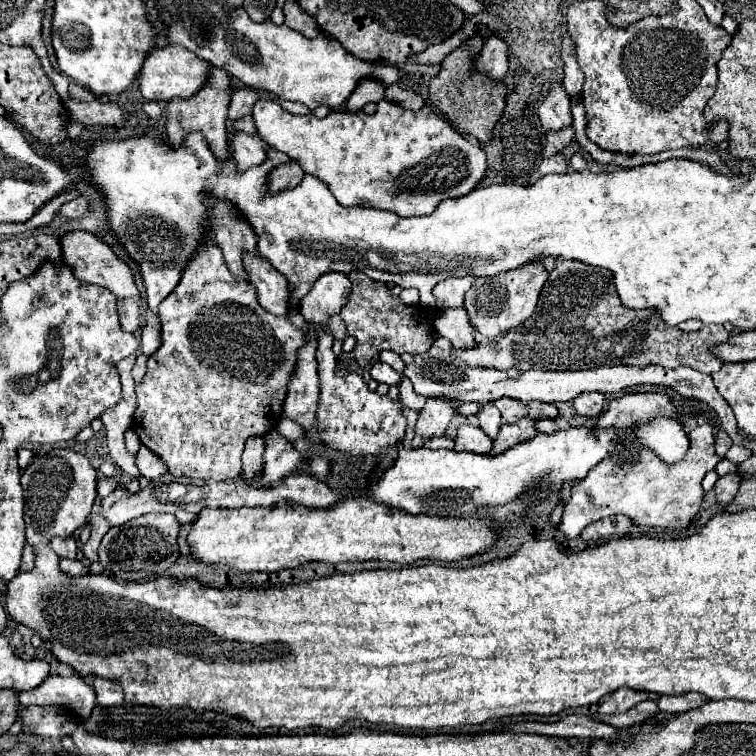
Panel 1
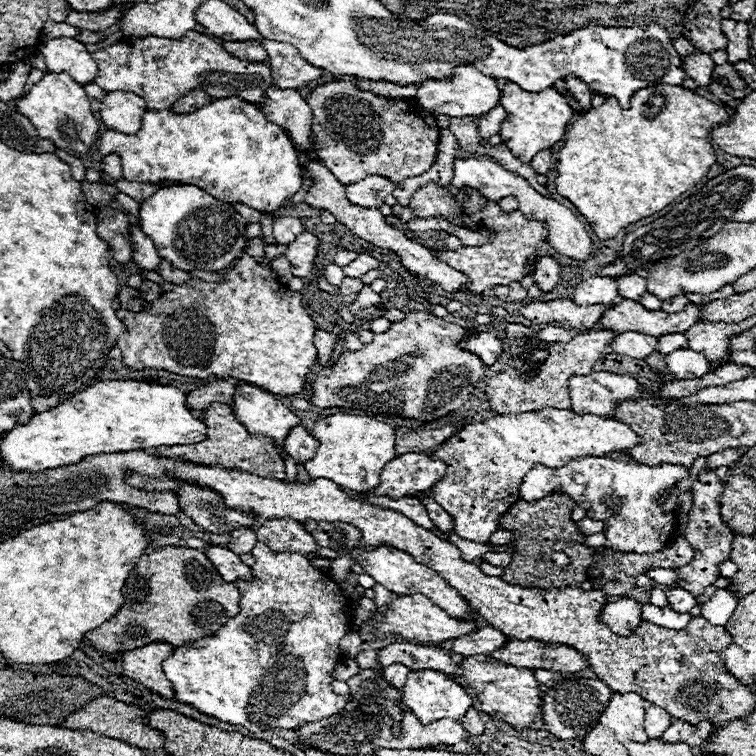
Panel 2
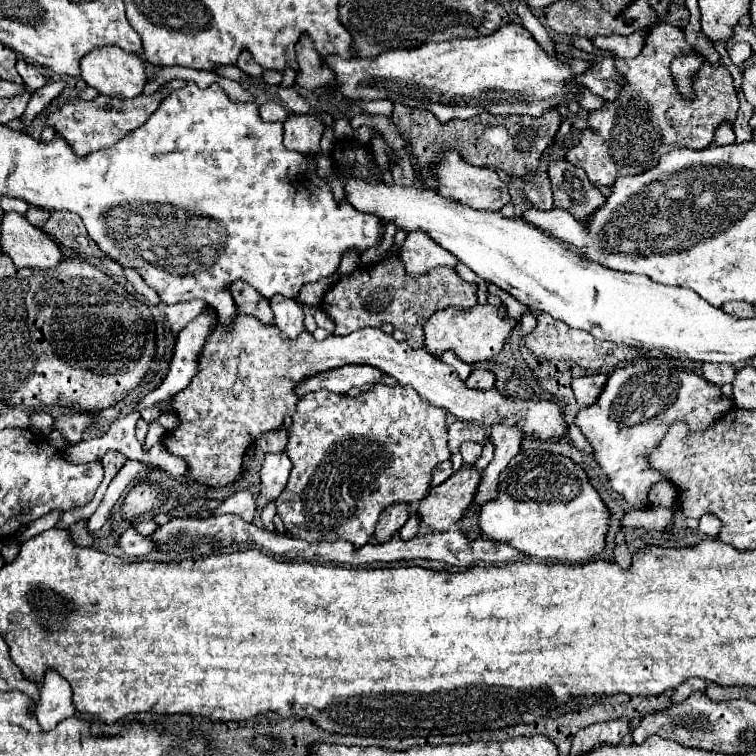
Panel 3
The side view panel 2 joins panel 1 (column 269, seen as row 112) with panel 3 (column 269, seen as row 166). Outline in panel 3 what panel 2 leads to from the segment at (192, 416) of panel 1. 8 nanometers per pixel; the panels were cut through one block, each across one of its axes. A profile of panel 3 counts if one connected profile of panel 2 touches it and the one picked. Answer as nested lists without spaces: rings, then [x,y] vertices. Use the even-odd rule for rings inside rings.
[[[236,314],[234,330],[226,332],[220,324],[214,326],[214,332],[208,336],[202,354],[198,358],[200,372],[198,376],[190,382],[188,388],[178,392],[172,402],[174,402],[174,412],[180,418],[180,426],[172,432],[168,432],[162,440],[162,444],[176,456],[184,458],[190,466],[188,474],[188,484],[198,484],[198,486],[226,486],[232,484],[242,468],[242,458],[250,444],[256,440],[258,434],[264,434],[268,430],[274,430],[282,426],[284,416],[292,416],[296,412],[298,396],[294,394],[294,388],[298,382],[302,382],[308,376],[314,376],[318,372],[326,372],[332,368],[340,368],[346,364],[368,364],[384,374],[392,376],[398,380],[398,384],[408,384],[412,386],[422,398],[426,398],[430,404],[440,406],[454,414],[458,420],[470,420],[470,422],[480,422],[484,426],[494,426],[498,422],[508,424],[508,426],[518,426],[518,430],[526,438],[534,440],[546,440],[546,442],[558,442],[568,436],[568,424],[564,420],[562,410],[548,400],[520,400],[510,394],[502,394],[500,390],[470,390],[458,374],[454,374],[454,368],[444,364],[442,360],[434,358],[428,354],[424,348],[414,350],[406,342],[396,342],[390,334],[384,334],[380,328],[362,328],[358,332],[352,332],[348,336],[328,336],[326,340],[318,342],[310,332],[304,332],[296,340],[286,338],[282,330],[276,326],[262,326],[254,316],[246,314]]]

